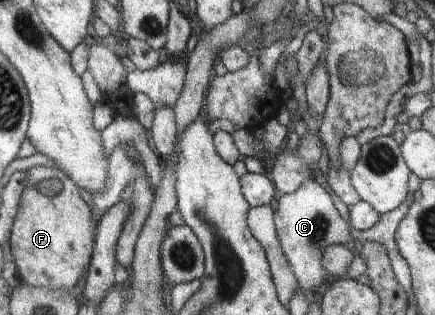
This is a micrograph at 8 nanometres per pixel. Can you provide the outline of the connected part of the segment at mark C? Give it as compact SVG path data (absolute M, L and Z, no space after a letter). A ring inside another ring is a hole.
M315 179L304 181L296 192L279 194L277 201L278 209L273 210L273 221L284 258L298 283L295 292L312 299L318 296L316 288L326 278L327 270L321 263L325 249L330 245L354 245L354 239L332 198Z

